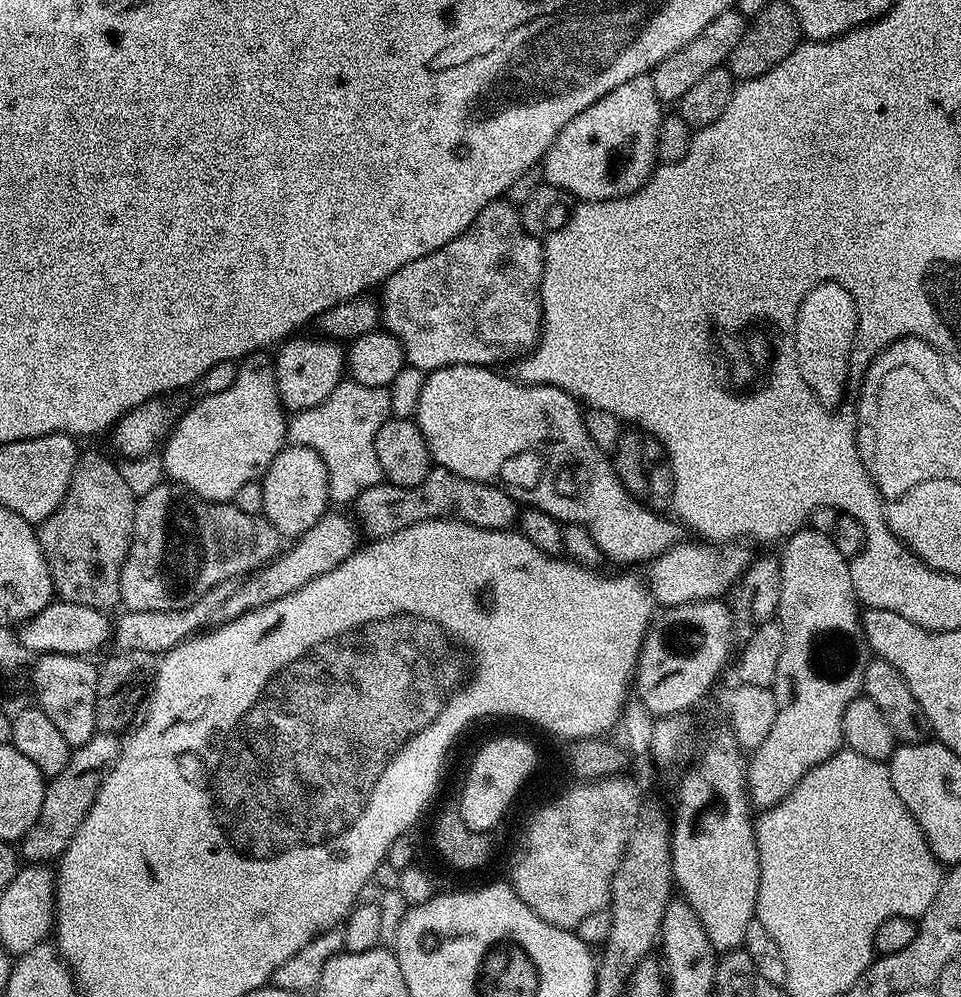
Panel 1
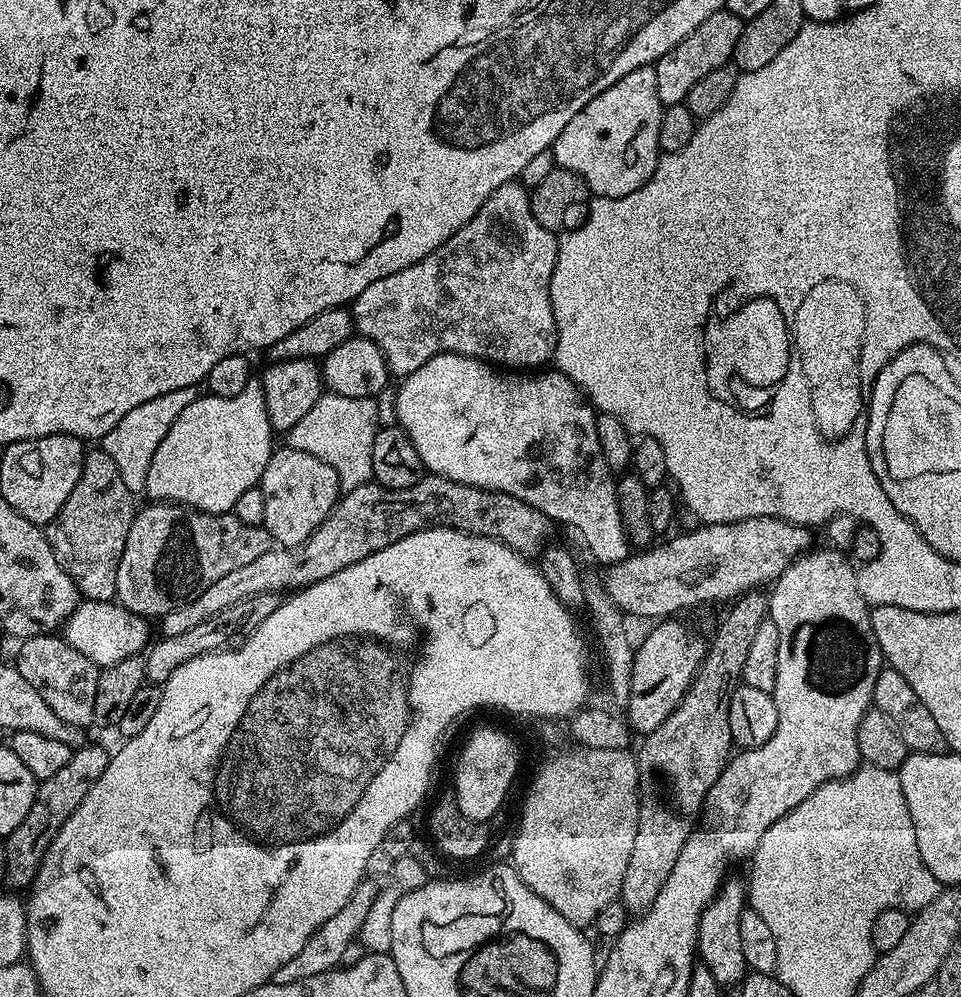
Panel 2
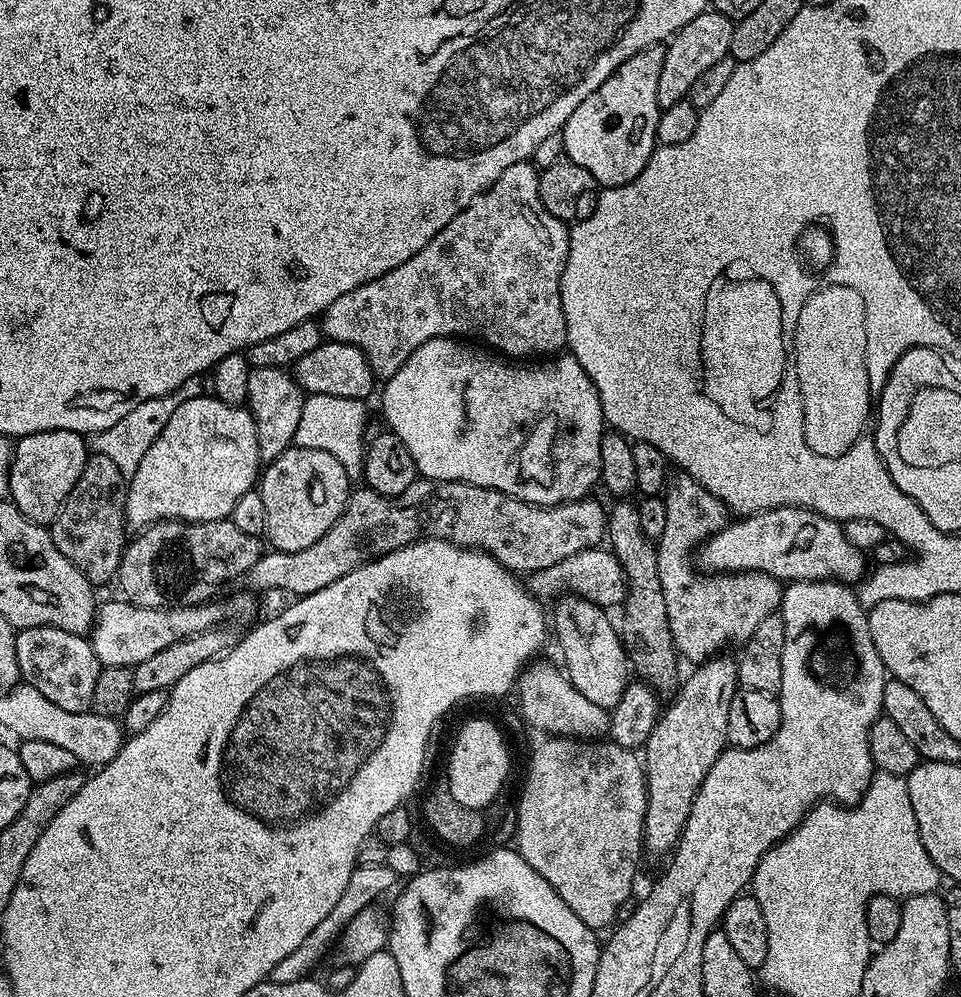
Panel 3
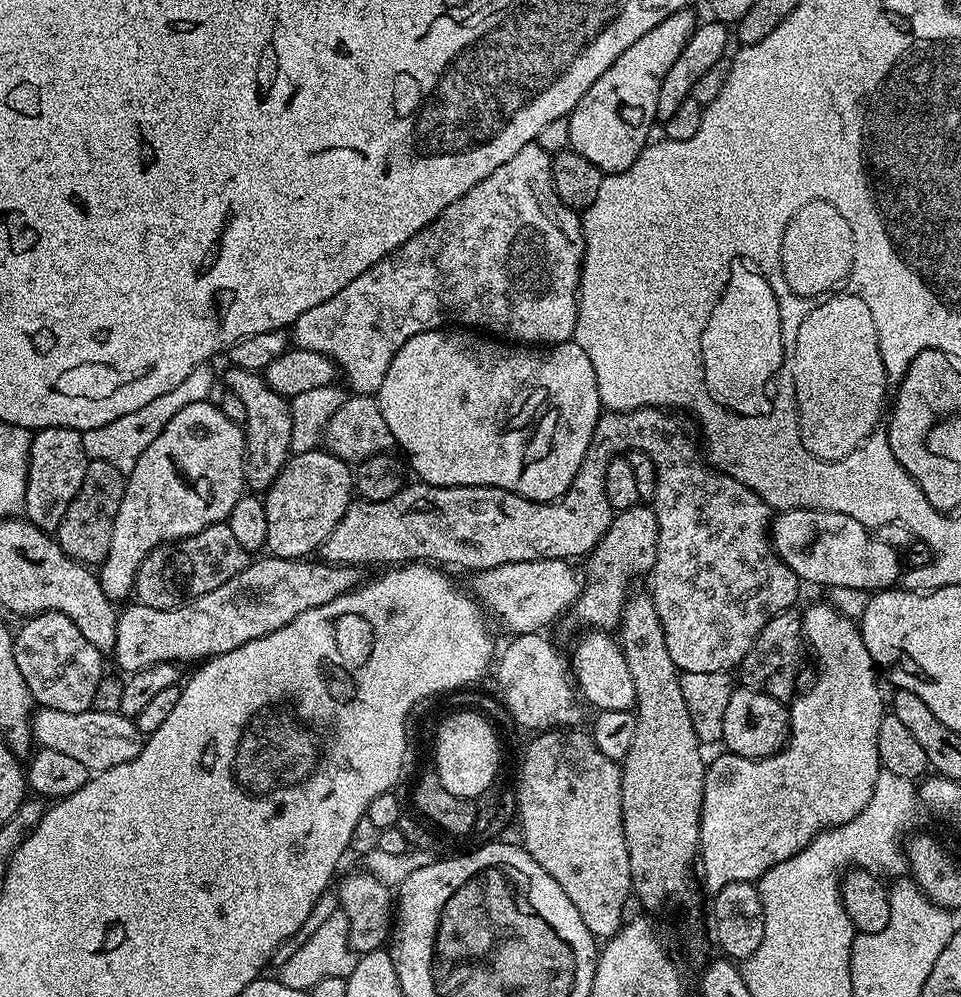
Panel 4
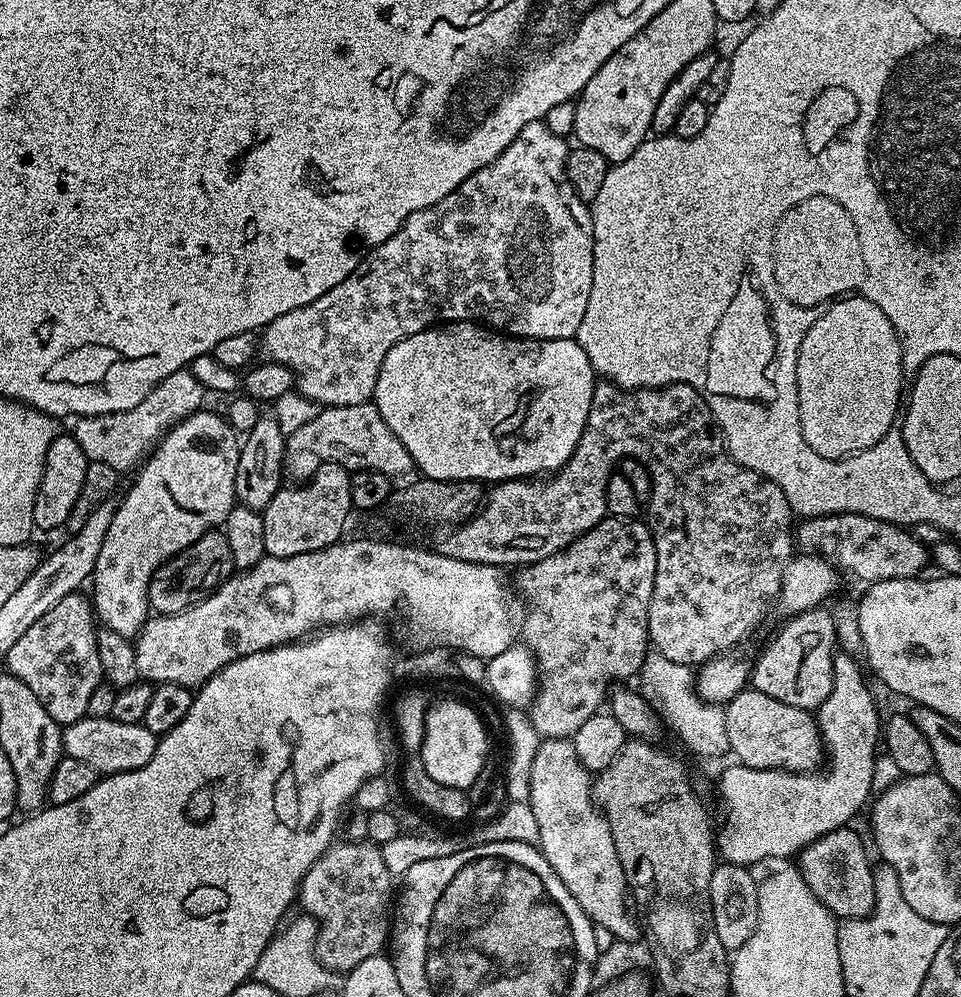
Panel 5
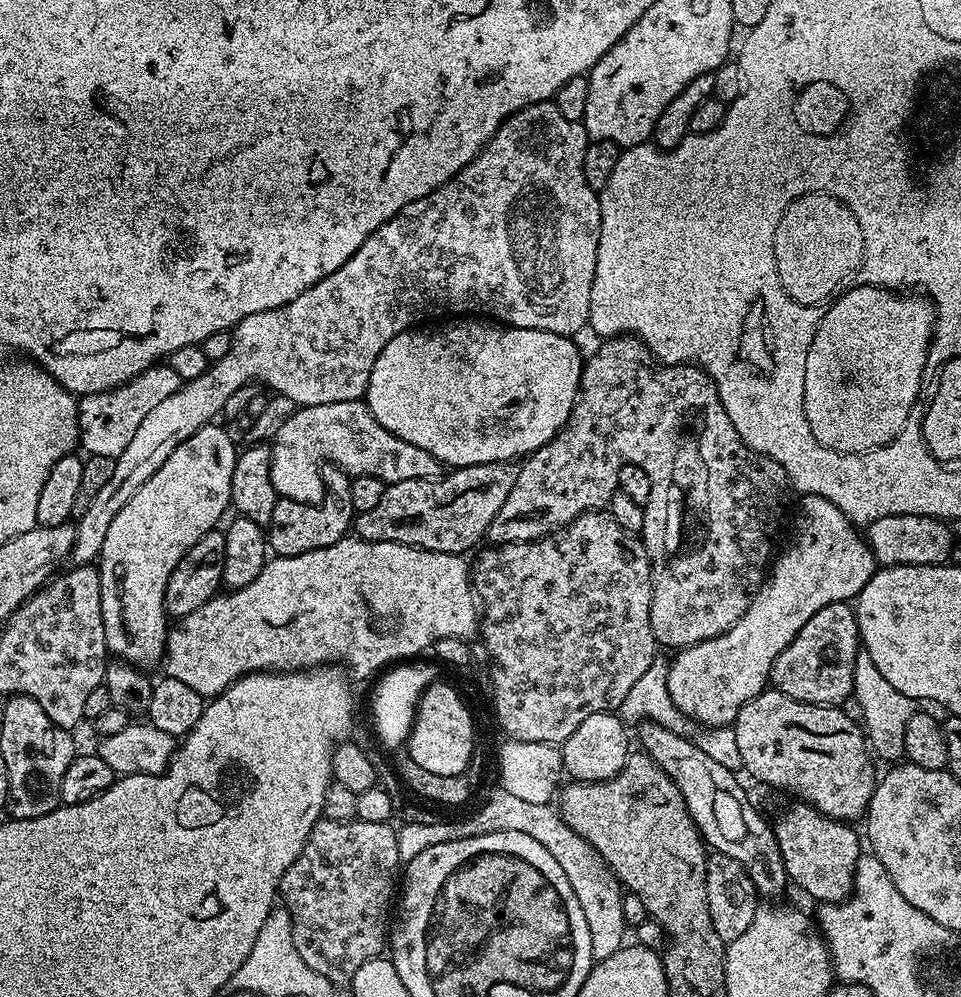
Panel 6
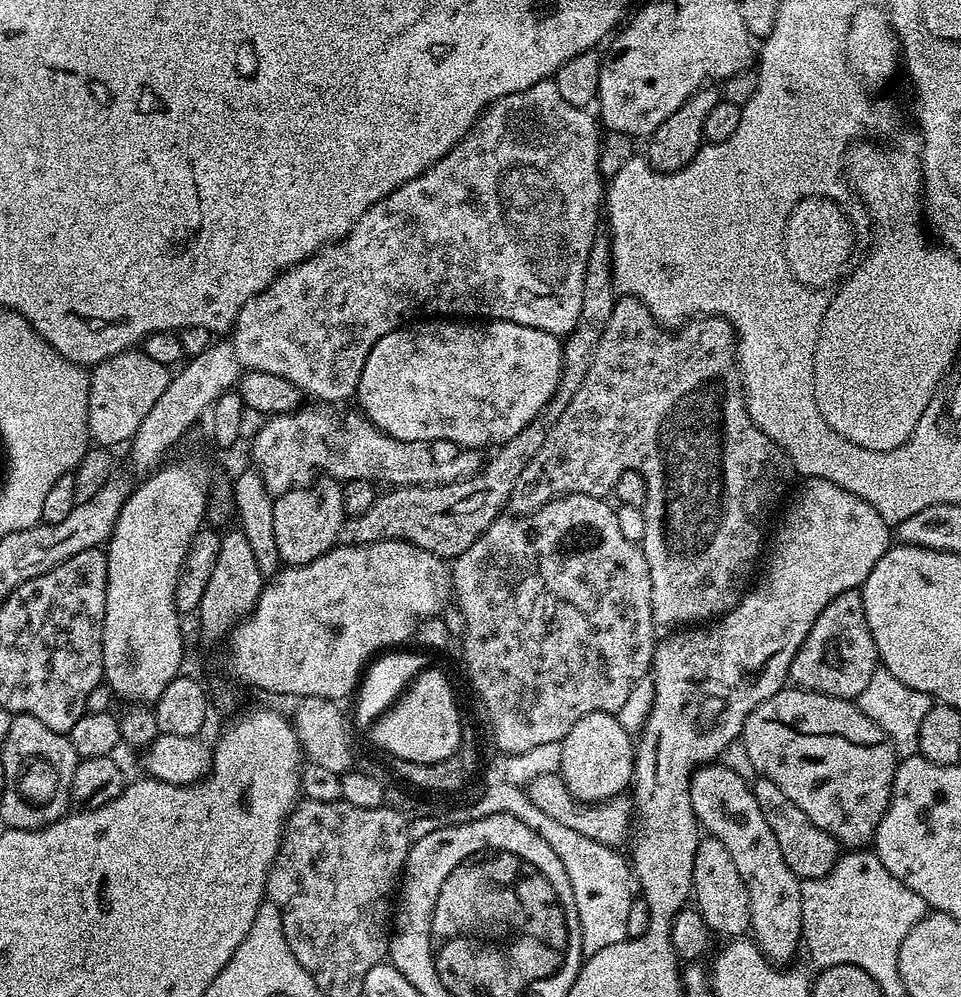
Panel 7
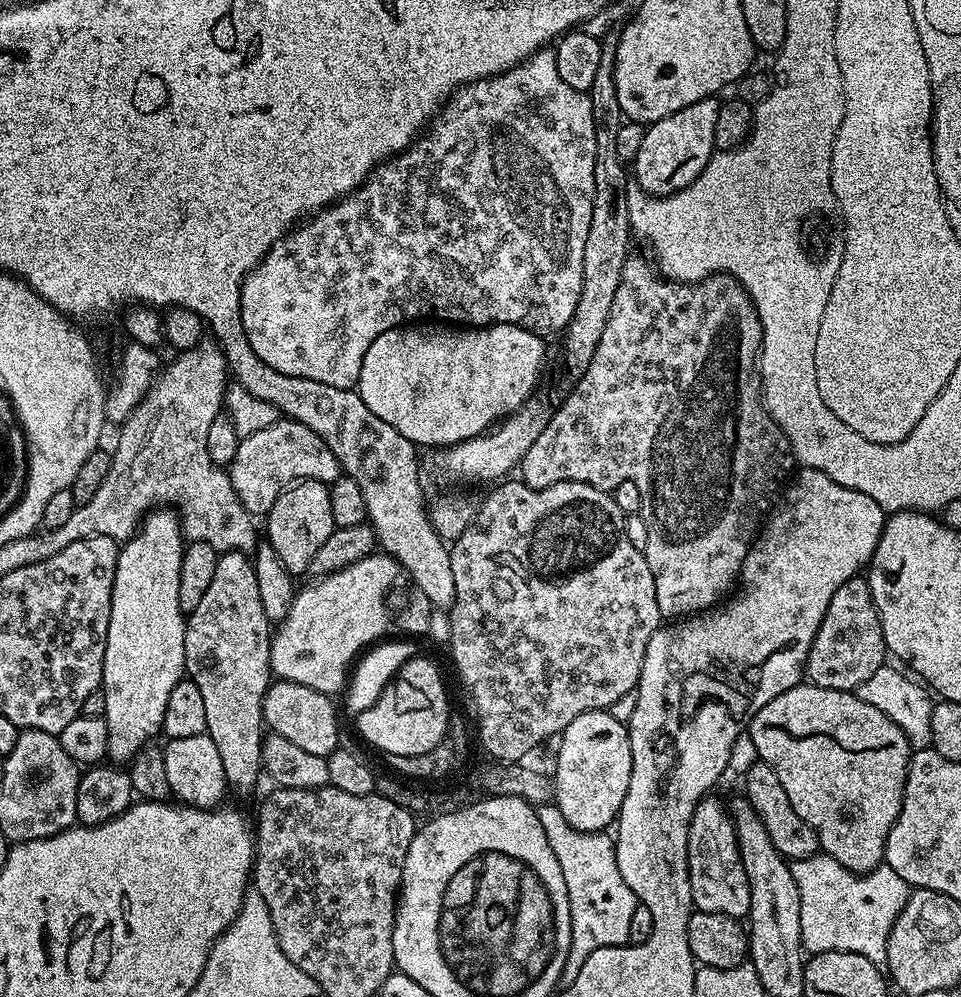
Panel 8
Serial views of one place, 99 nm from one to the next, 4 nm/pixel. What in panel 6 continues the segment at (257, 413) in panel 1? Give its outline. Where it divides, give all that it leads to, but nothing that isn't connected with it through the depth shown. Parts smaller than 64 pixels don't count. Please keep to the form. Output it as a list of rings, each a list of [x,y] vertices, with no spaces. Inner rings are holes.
[[[213,422],[205,428],[199,428],[156,473],[118,510],[114,522],[110,522],[110,530],[106,530],[106,542],[102,542],[98,567],[102,582],[102,626],[106,630],[106,646],[113,657],[126,664],[134,664],[141,670],[152,670],[164,659],[164,648],[168,645],[170,617],[164,611],[164,595],[166,582],[170,582],[170,574],[174,574],[174,566],[182,562],[182,558],[202,538],[202,534],[213,531],[220,519],[225,519],[224,511],[229,511],[232,503],[230,482],[234,474],[234,466],[238,455],[238,447],[228,437],[224,428]]]

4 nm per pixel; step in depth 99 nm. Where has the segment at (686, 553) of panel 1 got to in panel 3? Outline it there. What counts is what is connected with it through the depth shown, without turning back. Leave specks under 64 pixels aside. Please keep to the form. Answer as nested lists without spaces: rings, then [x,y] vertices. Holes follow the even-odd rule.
[[[765,508],[751,516],[733,519],[723,530],[705,540],[698,549],[698,564],[708,574],[765,572],[781,582],[838,580],[852,586],[866,575],[864,556],[856,548],[859,547],[844,536],[844,525],[839,520],[831,520],[809,508]],[[604,546],[587,548],[578,554],[570,554],[570,558],[562,558],[562,562],[554,566],[546,566],[546,570],[531,573],[527,577],[526,587],[537,598],[545,598],[544,596],[556,598],[565,592],[586,598],[605,610],[612,610],[615,604],[616,607],[623,605],[626,595],[622,566],[616,555]]]

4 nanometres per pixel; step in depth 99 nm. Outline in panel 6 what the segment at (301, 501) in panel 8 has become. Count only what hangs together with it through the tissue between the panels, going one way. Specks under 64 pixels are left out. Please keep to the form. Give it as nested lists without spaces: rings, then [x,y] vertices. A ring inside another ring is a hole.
[[[325,463],[320,467],[320,476],[323,487],[326,489],[320,504],[308,505],[298,501],[277,499],[274,506],[274,518],[266,526],[266,539],[275,555],[293,556],[294,554],[306,554],[310,550],[322,550],[322,546],[330,546],[349,535],[350,529],[354,524],[354,513],[350,502],[352,477],[347,472],[336,467],[336,465]]]

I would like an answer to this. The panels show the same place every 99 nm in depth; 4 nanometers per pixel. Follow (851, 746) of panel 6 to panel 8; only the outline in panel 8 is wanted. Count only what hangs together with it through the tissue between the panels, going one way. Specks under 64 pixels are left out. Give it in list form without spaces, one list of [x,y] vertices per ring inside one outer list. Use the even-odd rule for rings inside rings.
[[[801,682],[795,684],[790,690],[778,694],[778,698],[770,698],[770,702],[766,702],[766,706],[762,706],[762,710],[758,710],[758,714],[754,714],[752,723],[746,729],[746,735],[754,738],[754,750],[757,757],[763,763],[770,765],[774,774],[778,774],[778,782],[782,782],[782,790],[786,790],[786,798],[790,798],[790,806],[794,806],[794,814],[798,814],[798,818],[802,818],[802,822],[806,822],[806,826],[815,830],[820,843],[820,852],[823,855],[842,862],[842,866],[846,866],[846,870],[857,874],[872,872],[884,863],[886,838],[902,810],[908,767],[914,751],[906,734],[898,725],[895,725],[886,714],[882,714],[877,707],[862,701],[860,697],[856,696],[855,691],[830,690],[811,682]]]

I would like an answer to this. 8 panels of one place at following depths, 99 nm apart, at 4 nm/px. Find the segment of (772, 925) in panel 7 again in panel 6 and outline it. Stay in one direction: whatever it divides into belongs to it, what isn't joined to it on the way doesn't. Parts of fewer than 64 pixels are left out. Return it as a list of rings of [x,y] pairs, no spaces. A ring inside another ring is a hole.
[[[651,722],[641,723],[639,728],[641,744],[639,744],[639,747],[655,760],[658,767],[674,782],[674,786],[678,786],[678,790],[686,802],[686,810],[690,810],[690,818],[694,818],[696,828],[700,831],[700,835],[704,837],[707,847],[712,852],[726,854],[730,858],[734,858],[734,862],[741,864],[746,870],[746,874],[750,874],[756,891],[761,897],[772,898],[768,896],[782,895],[784,887],[789,887],[790,881],[784,869],[782,854],[778,850],[776,833],[770,820],[767,820],[752,805],[747,790],[740,785],[739,779],[741,777],[726,766],[721,766],[715,758],[710,758],[704,751],[698,750],[695,739],[688,737],[687,740],[686,737],[680,736],[679,731],[671,732],[666,730],[666,726],[658,726]]]

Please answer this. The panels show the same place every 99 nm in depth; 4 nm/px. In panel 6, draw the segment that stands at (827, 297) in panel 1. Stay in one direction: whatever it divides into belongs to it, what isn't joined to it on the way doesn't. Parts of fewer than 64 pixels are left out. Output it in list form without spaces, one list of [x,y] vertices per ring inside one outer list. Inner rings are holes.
[[[861,283],[860,288],[849,287],[839,293],[825,307],[825,312],[819,317],[814,342],[810,342],[810,350],[806,354],[806,390],[804,391],[804,409],[806,410],[806,422],[810,422],[810,430],[814,438],[822,446],[826,446],[835,452],[871,452],[874,448],[884,448],[890,441],[896,439],[896,435],[906,426],[906,418],[914,415],[912,408],[916,399],[920,396],[920,383],[924,380],[924,368],[929,367],[928,347],[932,342],[932,327],[935,324],[935,309],[931,300],[912,294],[909,300],[903,300],[903,295],[887,288],[877,288],[874,284]]]

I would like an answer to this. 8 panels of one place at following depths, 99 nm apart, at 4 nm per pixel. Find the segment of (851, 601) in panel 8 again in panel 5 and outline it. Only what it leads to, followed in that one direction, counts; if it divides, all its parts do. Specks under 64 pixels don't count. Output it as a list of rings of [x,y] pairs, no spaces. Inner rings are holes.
[[[821,606],[811,608],[797,616],[787,617],[785,624],[776,632],[772,644],[768,644],[760,652],[756,664],[750,668],[750,684],[762,694],[770,694],[770,698],[778,698],[778,702],[786,702],[786,706],[798,706],[802,710],[815,713],[830,698],[834,686],[834,658],[838,654],[838,645],[834,628],[834,620],[829,609]]]

